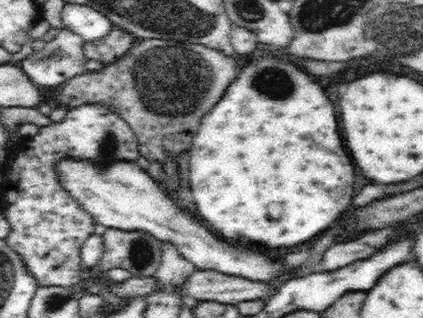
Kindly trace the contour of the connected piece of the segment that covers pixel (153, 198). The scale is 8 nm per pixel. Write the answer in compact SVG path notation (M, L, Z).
M62 158L60 163L57 163L57 181L61 187L64 187L76 201L78 205L94 217L98 224L104 224L107 228L134 231L142 230L148 234L152 234L162 243L168 242L179 251L180 256L189 260L197 269L213 270L218 273L236 275L237 277L247 278L250 280L272 280L278 278L286 272L286 266L282 260L272 260L260 252L252 252L252 250L240 250L234 248L230 242L214 236L206 226L200 223L200 219L192 213L180 209L174 199L168 197L164 188L160 183L155 182L146 171L142 170L135 161L128 162L127 160L118 160L109 166L100 166L90 163L89 160L79 160L76 158Z

